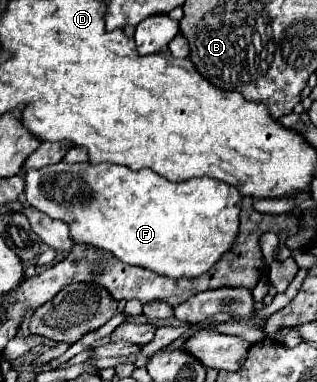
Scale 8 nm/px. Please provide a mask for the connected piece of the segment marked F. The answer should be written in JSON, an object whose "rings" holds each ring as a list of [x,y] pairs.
{"rings":[[[59,161],[41,169],[27,169],[23,175],[27,203],[51,219],[61,219],[69,225],[73,243],[85,243],[97,249],[111,251],[119,261],[151,269],[167,277],[199,277],[215,265],[217,257],[233,243],[241,211],[241,195],[235,187],[217,179],[201,177],[181,183],[171,183],[151,169],[131,171],[113,163],[65,163]]]}

